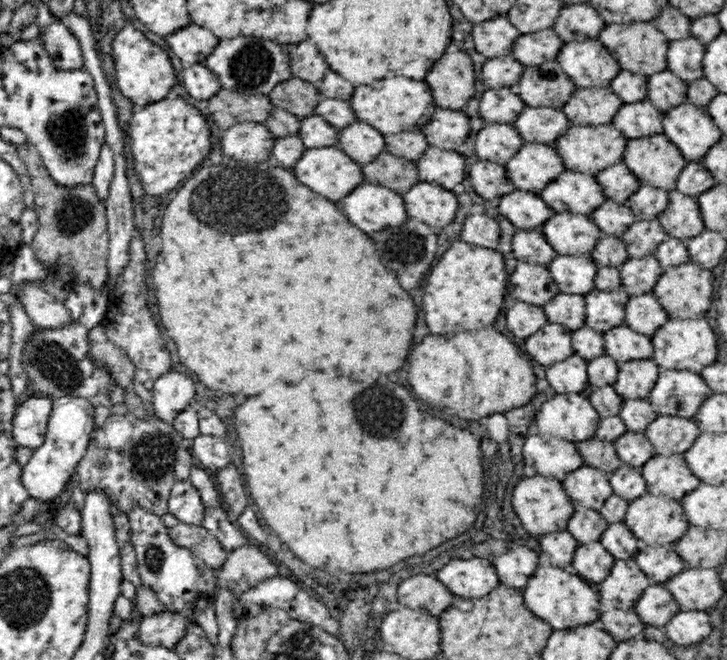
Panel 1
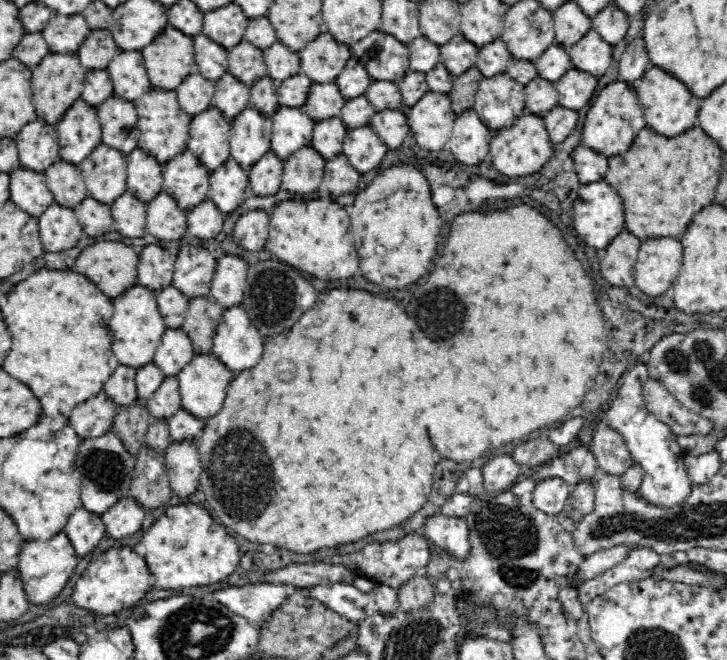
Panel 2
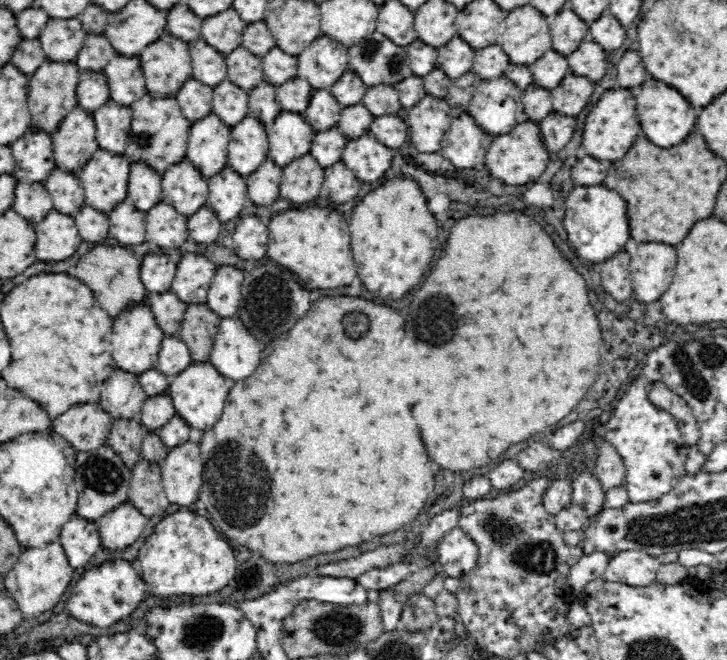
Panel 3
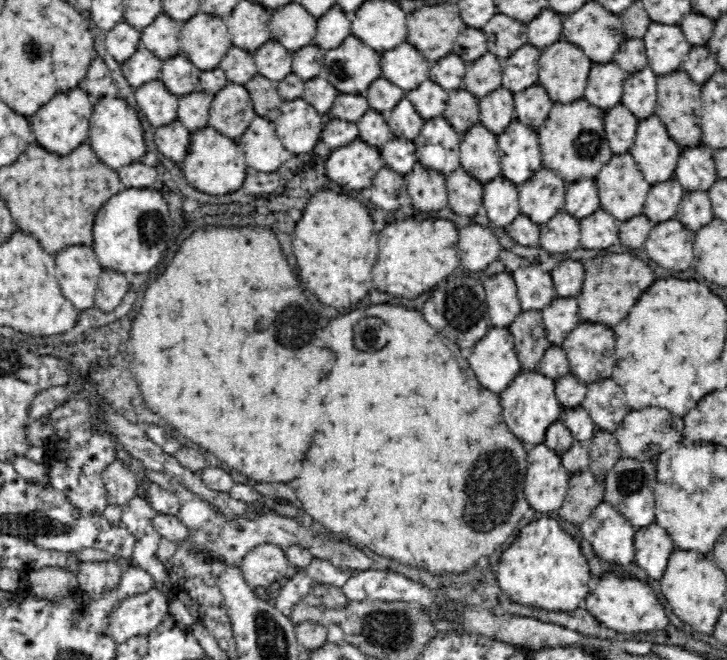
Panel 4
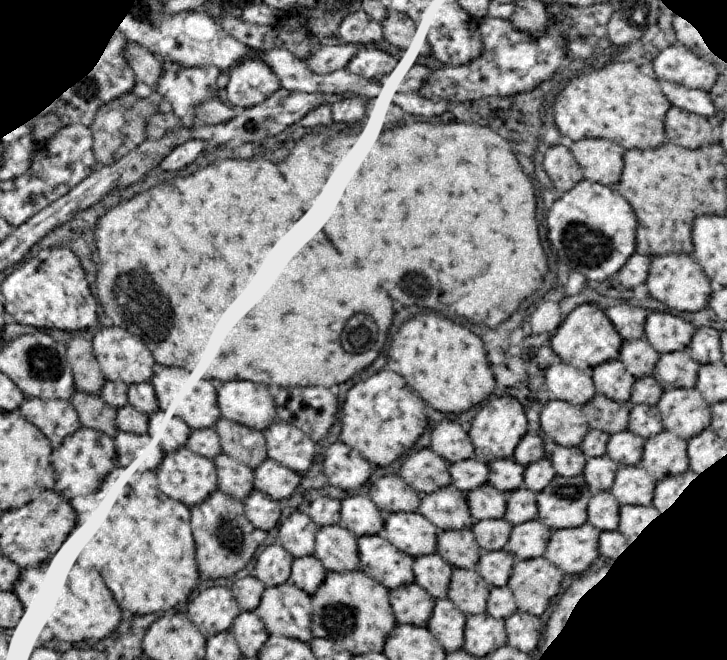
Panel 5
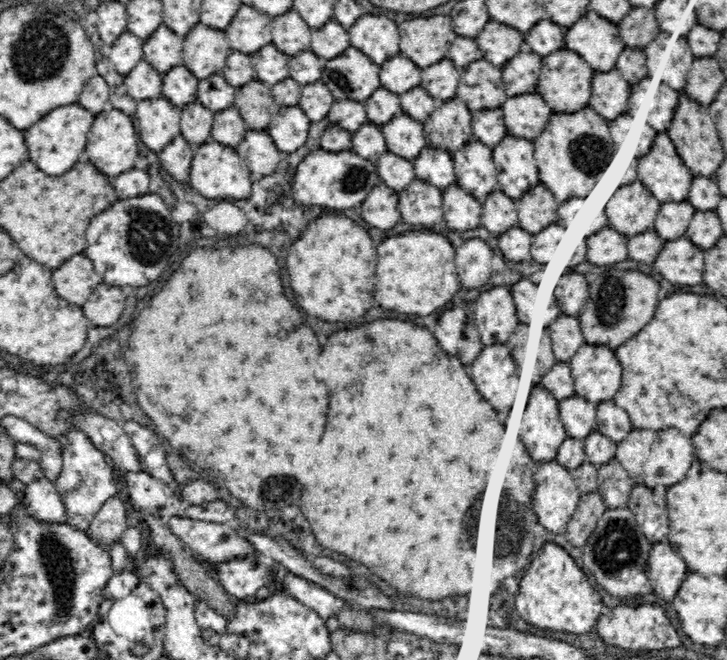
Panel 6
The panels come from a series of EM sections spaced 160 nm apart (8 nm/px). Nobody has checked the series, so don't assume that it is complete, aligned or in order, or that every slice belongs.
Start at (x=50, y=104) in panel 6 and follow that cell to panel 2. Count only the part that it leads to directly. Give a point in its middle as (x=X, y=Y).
(x=700, y=25)

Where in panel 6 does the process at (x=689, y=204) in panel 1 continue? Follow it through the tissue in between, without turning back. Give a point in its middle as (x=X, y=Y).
(x=500, y=42)

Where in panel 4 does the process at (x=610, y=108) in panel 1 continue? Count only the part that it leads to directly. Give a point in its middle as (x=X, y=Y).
(x=621, y=127)

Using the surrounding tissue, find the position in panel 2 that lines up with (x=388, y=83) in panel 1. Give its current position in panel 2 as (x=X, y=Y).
(x=114, y=323)

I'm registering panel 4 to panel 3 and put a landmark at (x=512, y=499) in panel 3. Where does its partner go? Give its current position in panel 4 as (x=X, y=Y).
(x=214, y=499)

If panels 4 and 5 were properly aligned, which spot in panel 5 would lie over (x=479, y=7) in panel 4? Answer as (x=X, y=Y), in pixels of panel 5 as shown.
(x=526, y=637)

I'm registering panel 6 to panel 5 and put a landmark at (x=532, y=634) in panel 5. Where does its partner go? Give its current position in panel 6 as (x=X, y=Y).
(x=464, y=1)

